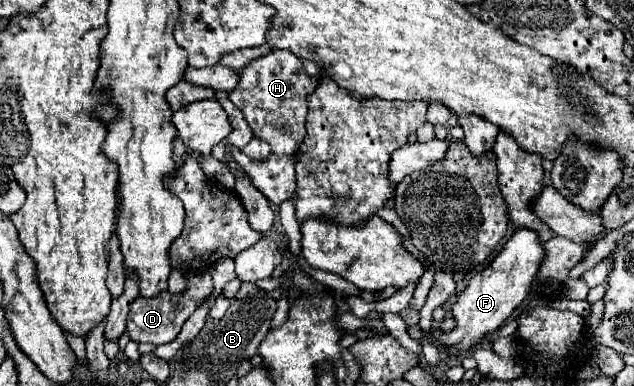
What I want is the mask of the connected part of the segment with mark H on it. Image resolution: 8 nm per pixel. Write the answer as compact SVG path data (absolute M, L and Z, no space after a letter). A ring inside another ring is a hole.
M272 50L240 70L240 80L230 92L230 100L242 110L254 136L268 142L274 154L296 154L304 138L304 120L308 112L306 96L314 92L316 84L316 78L304 72L298 56L288 50Z

